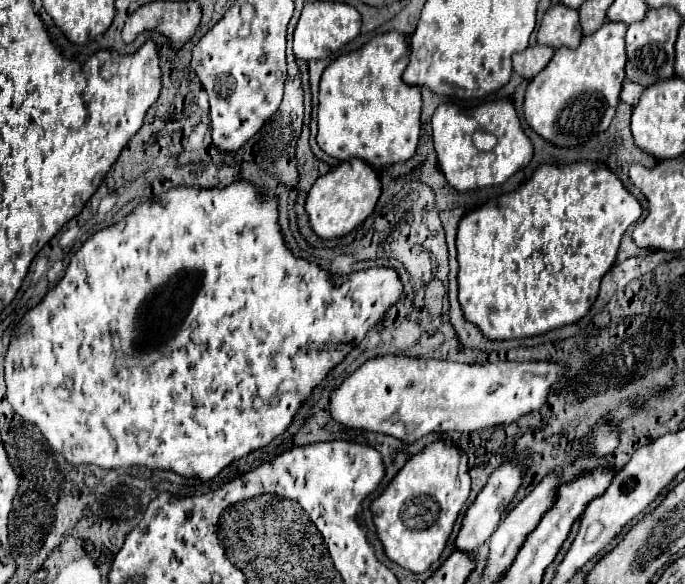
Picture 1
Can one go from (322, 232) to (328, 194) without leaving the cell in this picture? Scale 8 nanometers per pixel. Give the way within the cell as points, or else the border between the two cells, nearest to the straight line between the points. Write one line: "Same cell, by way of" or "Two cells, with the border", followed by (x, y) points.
Same cell, by way of (325, 213)

